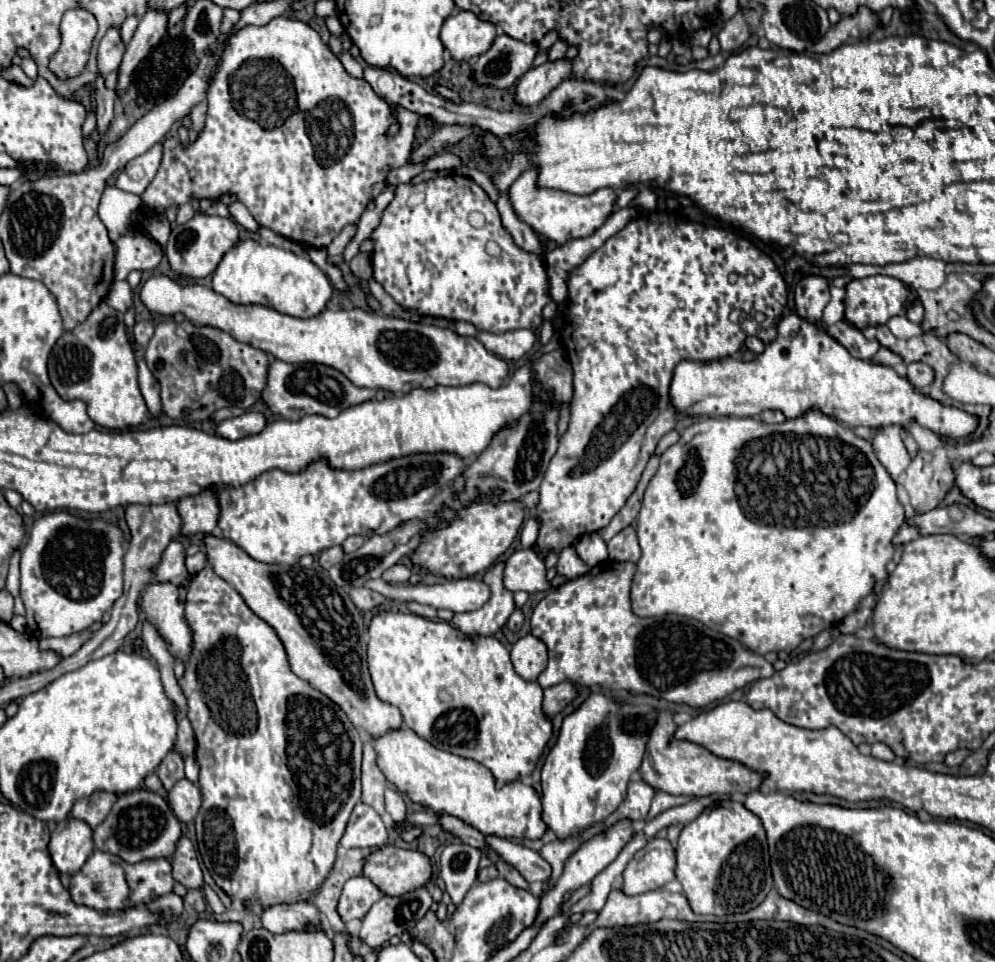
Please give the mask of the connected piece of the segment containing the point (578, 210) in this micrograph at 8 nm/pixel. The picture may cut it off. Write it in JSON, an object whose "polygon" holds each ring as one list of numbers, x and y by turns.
{"polygon":[[537,167,525,169,519,175,519,179,509,187,509,197,511,197,515,213,527,225,531,225,537,235,545,237,547,241,563,245,571,239,587,237,595,229,599,229,615,209,617,195,615,195,615,189,611,189,611,187,599,189,591,195,573,195,573,193,565,193,565,191,555,191,555,189,541,189,537,185,537,177,539,177]]}

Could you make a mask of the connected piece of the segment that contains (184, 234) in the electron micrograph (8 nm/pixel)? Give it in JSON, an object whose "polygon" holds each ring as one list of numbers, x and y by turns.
{"polygon":[[195,215,185,225,173,225,169,245,165,249,165,255,173,267,173,271,187,275,187,277,207,277,211,275,217,265,221,263,223,255,233,249,239,243,239,229,229,217,217,217,217,215]]}

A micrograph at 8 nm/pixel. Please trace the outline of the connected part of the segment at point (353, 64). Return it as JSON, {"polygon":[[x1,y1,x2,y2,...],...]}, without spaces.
{"polygon":[[343,33,339,39,341,39,341,45,343,45,343,51,341,51,339,61,343,63,345,71,347,71,349,75,353,75,353,77,363,77,363,67,349,55,349,35]]}

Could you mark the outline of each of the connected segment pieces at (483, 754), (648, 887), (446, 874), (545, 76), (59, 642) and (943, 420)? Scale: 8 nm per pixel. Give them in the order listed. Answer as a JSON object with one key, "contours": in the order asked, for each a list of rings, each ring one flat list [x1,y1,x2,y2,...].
{"contours":[[[379,613,373,617,371,625,369,625,369,649,367,649,367,663,369,663,369,673,371,673,371,679,373,679,373,685,375,685,375,693,381,701,389,703,389,705,395,705,399,711,401,711,401,717,403,717,403,723,407,727,411,727,419,737,427,739,433,747,441,749,441,751,447,751,447,753,453,753,453,755,459,755,459,757,465,757,465,759,473,759,477,763,483,763,495,777,495,783,497,783,497,789,501,789,503,785,507,783,513,783,513,781,521,781,525,777,529,777,547,743,551,741,553,737,553,723,551,719,545,715,543,711,543,689,537,681,525,681,523,677,519,677,511,665,511,659,509,659,509,651,495,639,495,637,463,637,461,633,457,633,457,629,453,629,449,623,445,621,429,621,429,619,423,619,419,615,413,615,413,613]],[[653,837,643,849,635,853,623,871,621,891,625,895,639,895,659,889,671,881,675,869,675,853,667,839]],[[465,843,447,845,441,853,441,879,445,881,445,889,451,895,453,905,461,905,465,893,477,881,481,851,473,849]],[[555,61,543,63,541,67,529,69,517,83,513,101,521,107,537,105,553,87,557,87,563,79,571,77,571,63,569,61]],[[93,623,89,629,73,633,73,635,67,635,67,637,45,637,45,639,39,639,39,649,41,651,55,651,63,659,71,657,75,651,79,651,93,637,95,631,101,629,101,625,103,623]],[[787,311,781,317,777,331,777,339,747,363,733,357,707,363,681,361,673,373,669,391,679,417,753,417,765,409,779,409,791,419,805,413,805,409,815,407,847,427,863,425,881,429,889,425,905,427,905,423,917,423,923,429,949,439,969,437,979,425,977,415,957,407,947,407,917,391,911,381,899,377,893,367,851,357,849,351,819,323,805,321,795,311]]]}

